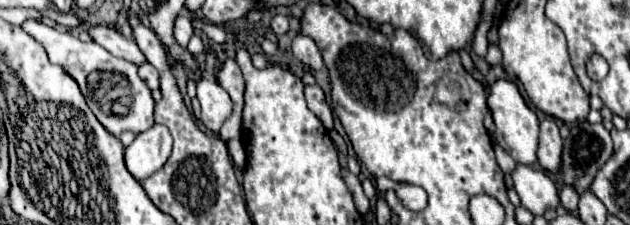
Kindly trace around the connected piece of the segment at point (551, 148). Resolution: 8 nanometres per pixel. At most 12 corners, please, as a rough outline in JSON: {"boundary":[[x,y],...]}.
{"boundary":[[554,120],[540,122],[538,162],[560,172],[562,138]]}

